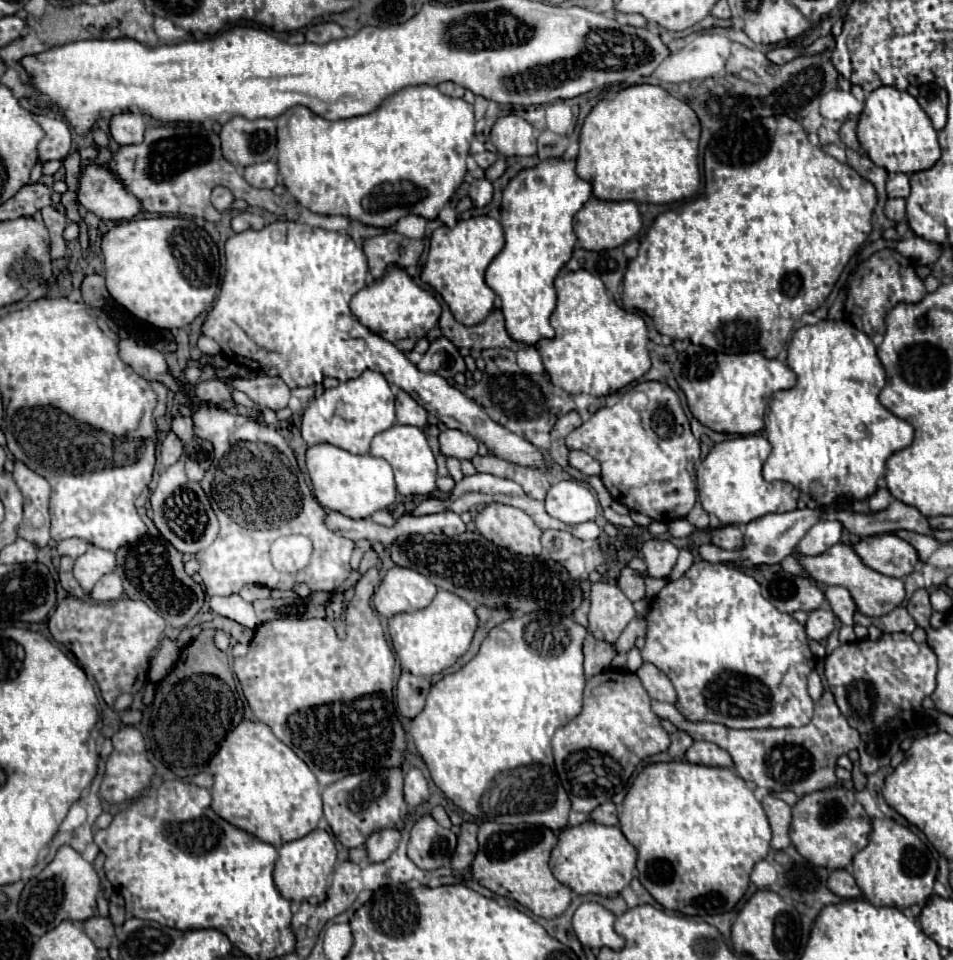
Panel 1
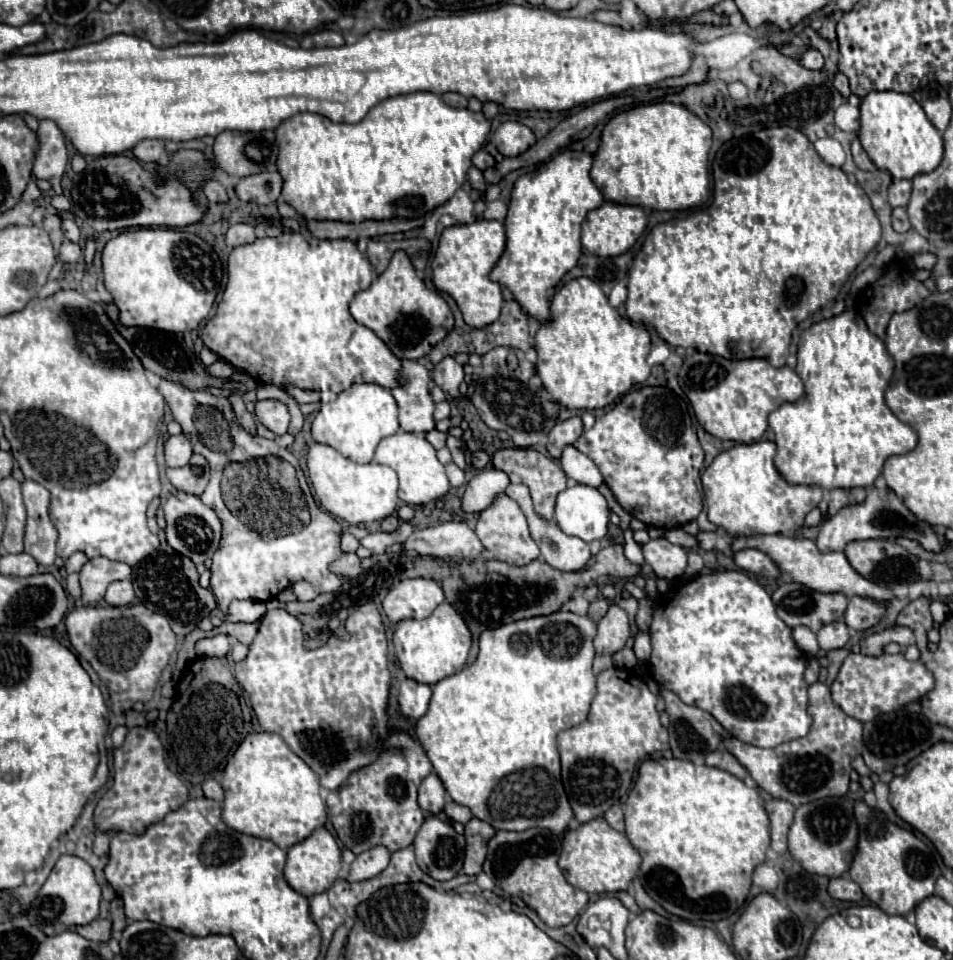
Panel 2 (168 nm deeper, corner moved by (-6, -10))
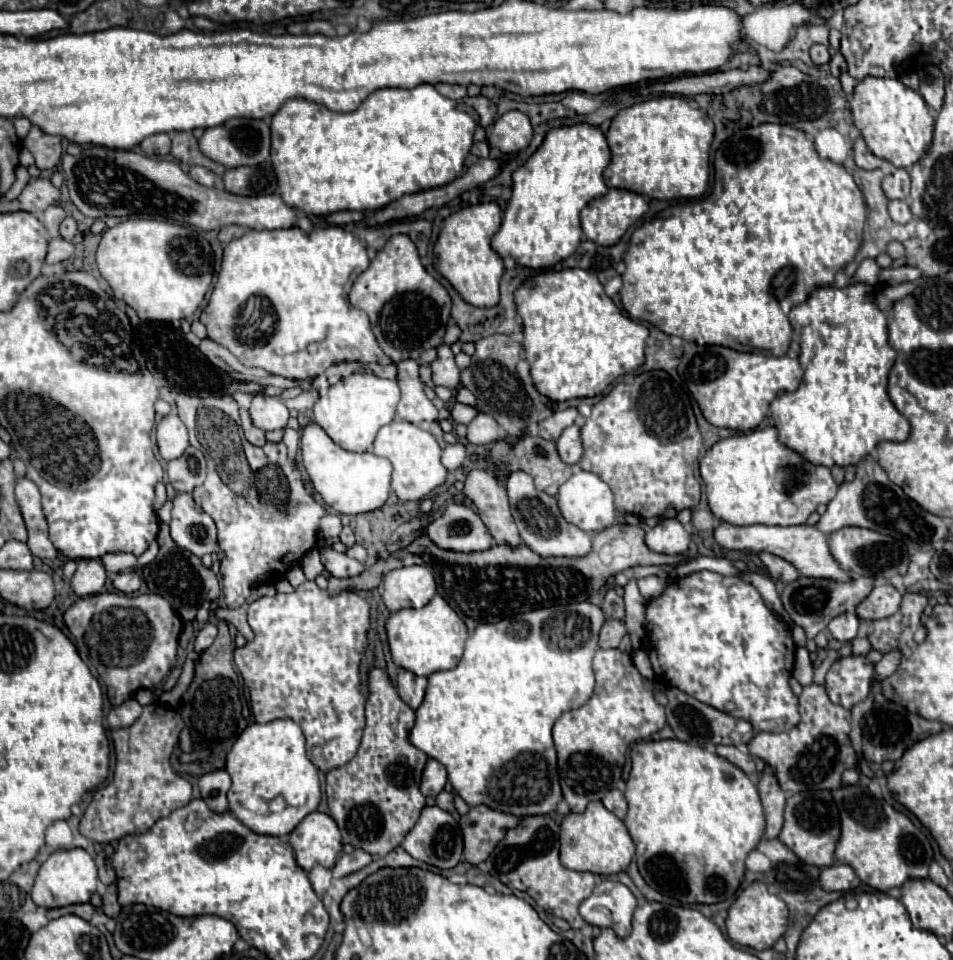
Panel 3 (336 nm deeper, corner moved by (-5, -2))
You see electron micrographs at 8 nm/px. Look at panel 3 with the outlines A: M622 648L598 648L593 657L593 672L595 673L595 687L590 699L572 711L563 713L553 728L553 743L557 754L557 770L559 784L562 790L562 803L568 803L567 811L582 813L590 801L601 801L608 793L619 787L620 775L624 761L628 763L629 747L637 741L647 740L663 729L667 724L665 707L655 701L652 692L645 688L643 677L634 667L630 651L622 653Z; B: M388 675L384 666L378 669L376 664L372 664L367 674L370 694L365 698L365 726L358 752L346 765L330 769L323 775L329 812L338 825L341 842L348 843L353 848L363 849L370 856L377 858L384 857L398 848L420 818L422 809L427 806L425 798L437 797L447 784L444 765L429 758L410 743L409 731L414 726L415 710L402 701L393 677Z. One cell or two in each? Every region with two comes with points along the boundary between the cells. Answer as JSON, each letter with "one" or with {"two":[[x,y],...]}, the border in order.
{"A":"one","B":{"two":[[429,758],[423,766],[418,783],[419,791],[425,797]]}}

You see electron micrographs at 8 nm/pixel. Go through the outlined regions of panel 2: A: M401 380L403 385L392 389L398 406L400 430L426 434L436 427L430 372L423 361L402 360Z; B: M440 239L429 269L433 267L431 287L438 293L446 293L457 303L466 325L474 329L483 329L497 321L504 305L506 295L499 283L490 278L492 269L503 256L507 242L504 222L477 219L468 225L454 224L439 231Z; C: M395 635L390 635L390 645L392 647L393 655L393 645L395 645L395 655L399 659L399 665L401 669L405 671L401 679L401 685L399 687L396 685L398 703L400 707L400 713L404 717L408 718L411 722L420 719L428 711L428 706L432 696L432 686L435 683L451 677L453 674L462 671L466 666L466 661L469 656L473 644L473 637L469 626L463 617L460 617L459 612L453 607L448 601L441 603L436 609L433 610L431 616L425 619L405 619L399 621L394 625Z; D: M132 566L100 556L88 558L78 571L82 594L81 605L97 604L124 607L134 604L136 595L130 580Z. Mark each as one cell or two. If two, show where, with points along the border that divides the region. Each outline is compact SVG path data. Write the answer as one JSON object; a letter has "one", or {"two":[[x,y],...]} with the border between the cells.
{"A":"one","B":"one","C":{"two":[[403,677],[413,678],[431,686]]},"D":{"two":[[129,580],[121,579],[111,582],[104,592],[104,602]]}}

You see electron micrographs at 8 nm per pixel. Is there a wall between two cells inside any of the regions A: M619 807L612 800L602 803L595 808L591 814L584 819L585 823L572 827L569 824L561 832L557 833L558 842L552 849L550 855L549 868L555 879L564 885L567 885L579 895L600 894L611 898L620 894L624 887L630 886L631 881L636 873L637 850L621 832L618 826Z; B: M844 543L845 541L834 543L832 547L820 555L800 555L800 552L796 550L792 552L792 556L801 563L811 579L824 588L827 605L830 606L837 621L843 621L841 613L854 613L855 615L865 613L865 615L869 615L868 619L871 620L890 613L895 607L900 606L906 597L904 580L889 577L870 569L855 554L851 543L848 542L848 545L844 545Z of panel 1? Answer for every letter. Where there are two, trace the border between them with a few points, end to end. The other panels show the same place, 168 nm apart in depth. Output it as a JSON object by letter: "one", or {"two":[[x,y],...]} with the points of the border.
{"A":{"two":[[586,818],[602,824],[617,826]]},"B":{"two":[[823,587],[825,585],[843,586],[852,596],[852,601],[856,605],[858,612]]}}

